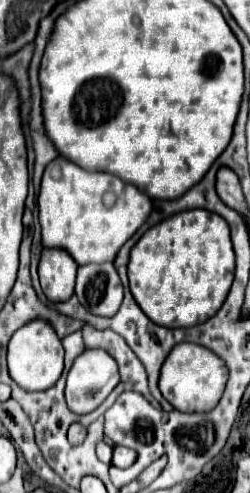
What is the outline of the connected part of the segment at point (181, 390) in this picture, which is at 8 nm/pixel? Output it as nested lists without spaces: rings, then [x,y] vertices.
[[[195,343],[175,345],[171,349],[171,353],[167,355],[167,359],[161,367],[161,375],[159,375],[159,389],[161,389],[163,397],[177,411],[185,411],[185,413],[213,409],[223,395],[225,383],[227,383],[227,367],[225,367],[223,359],[219,359],[207,347],[201,347]]]

